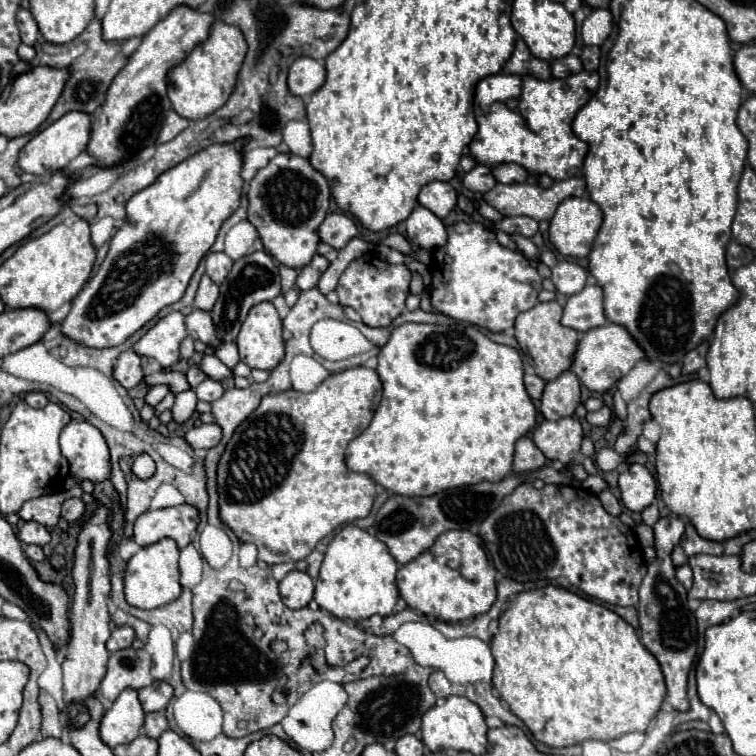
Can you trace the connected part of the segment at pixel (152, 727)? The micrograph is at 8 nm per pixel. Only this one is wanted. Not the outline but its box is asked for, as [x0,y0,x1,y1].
[143,712,169,738]

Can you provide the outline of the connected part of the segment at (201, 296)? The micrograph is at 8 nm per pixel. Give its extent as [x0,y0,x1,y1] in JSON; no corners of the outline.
[195,274,219,312]

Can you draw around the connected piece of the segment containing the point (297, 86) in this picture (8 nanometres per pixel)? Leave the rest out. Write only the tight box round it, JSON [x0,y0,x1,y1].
[287,56,327,96]

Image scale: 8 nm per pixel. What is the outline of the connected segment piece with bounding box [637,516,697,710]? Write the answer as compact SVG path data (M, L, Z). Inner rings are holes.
M665 516L659 518L659 522L653 526L653 532L655 532L657 560L647 568L647 576L643 578L639 588L639 606L637 606L641 622L641 642L661 664L667 684L667 698L671 706L675 710L687 710L689 708L687 676L697 654L695 648L697 620L687 606L687 590L675 578L675 566L671 562L671 550L679 544L685 532L685 522L679 516Z

